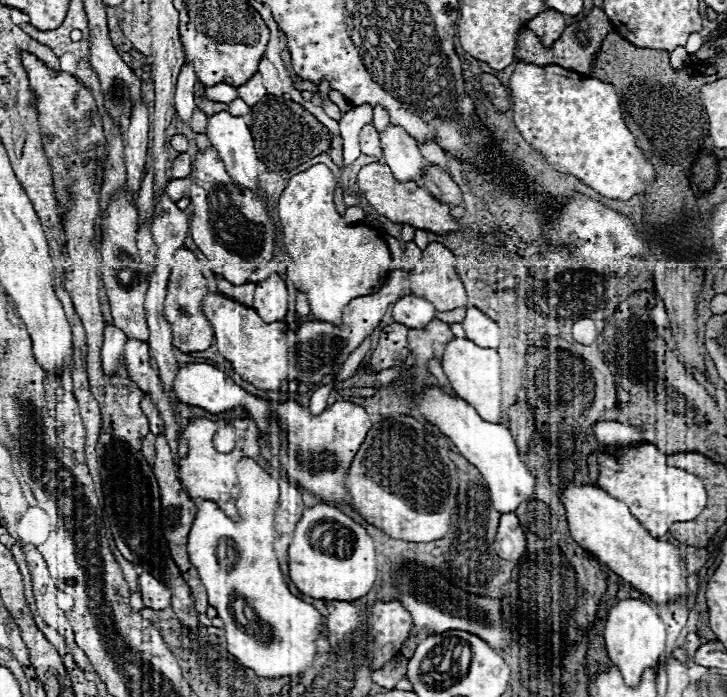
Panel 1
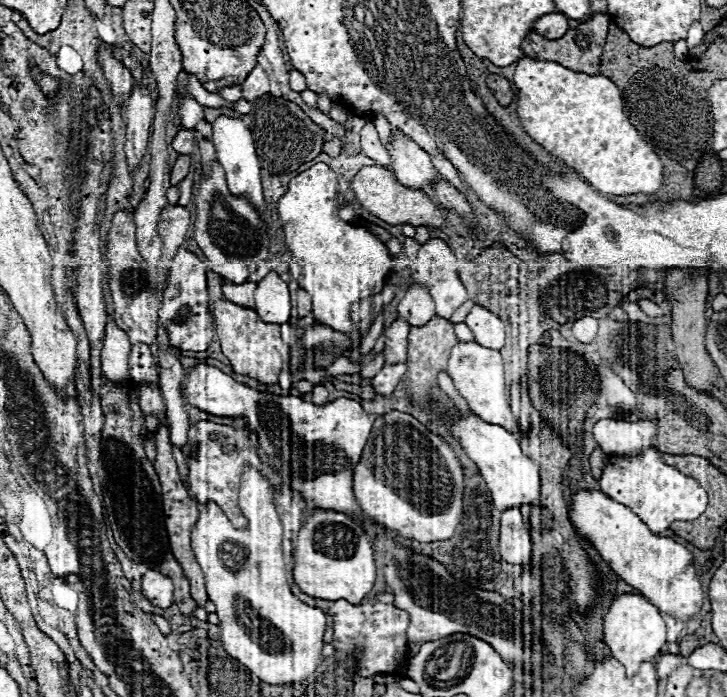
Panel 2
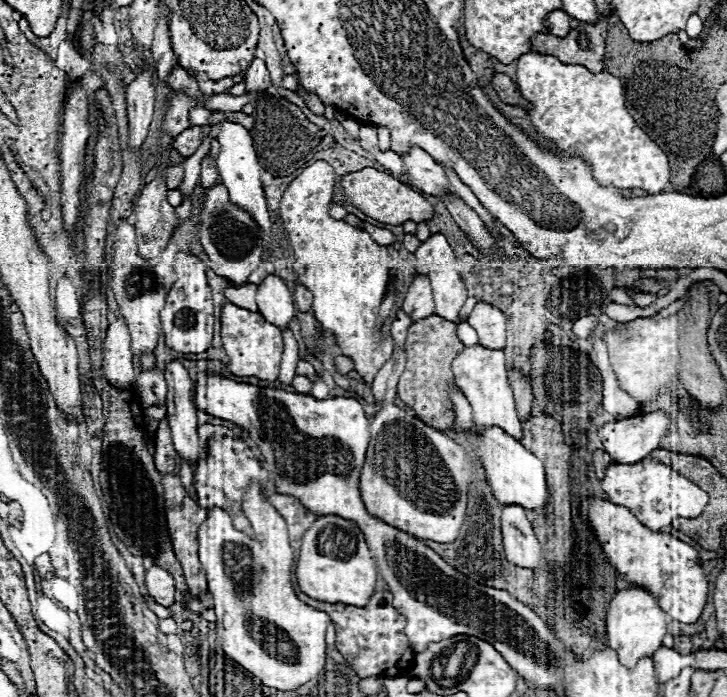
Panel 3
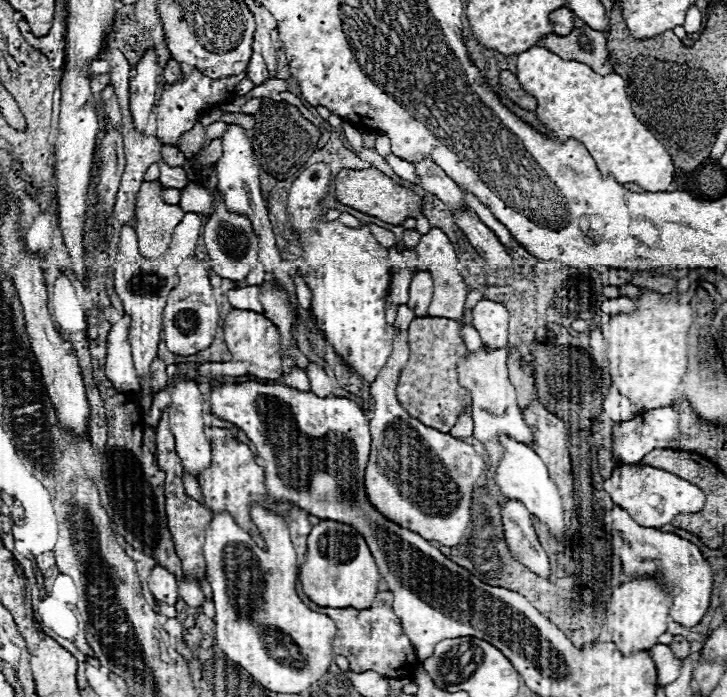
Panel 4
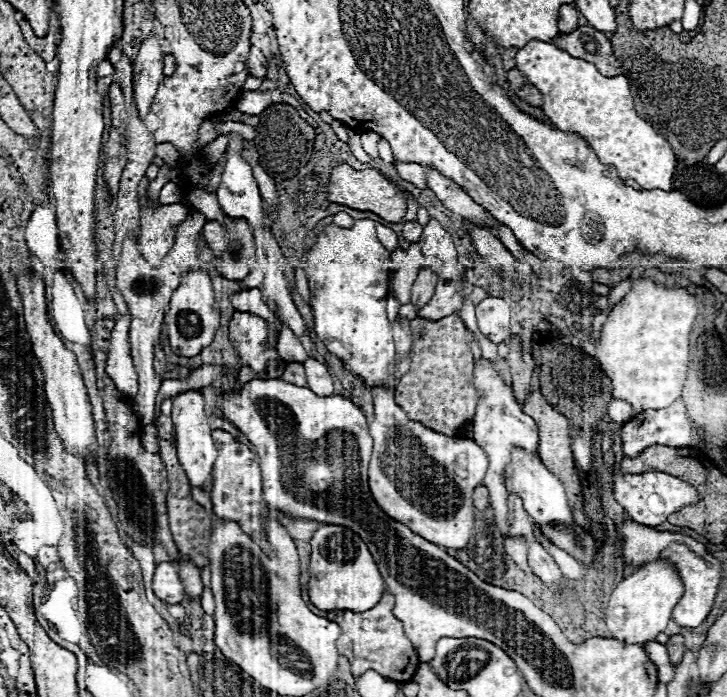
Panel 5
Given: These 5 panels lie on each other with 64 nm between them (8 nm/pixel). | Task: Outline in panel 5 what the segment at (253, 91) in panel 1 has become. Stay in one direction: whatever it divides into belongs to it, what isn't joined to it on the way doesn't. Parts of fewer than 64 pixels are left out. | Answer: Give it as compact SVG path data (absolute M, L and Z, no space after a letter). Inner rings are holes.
M254 46L250 48L250 54L248 54L248 70L250 70L252 76L258 76L258 78L264 78L266 76L266 58Z

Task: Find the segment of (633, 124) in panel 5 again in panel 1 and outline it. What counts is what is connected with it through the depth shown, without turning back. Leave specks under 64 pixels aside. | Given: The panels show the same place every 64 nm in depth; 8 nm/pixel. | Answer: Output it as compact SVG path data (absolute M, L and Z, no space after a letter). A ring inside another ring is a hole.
M518 62L512 78L512 106L514 106L514 122L524 140L538 150L558 172L572 174L582 180L586 186L594 188L598 194L612 200L628 200L634 194L644 192L656 180L654 164L644 156L644 150L636 146L634 134L622 120L620 98L612 84L586 78L578 72L570 72L562 66L536 66Z

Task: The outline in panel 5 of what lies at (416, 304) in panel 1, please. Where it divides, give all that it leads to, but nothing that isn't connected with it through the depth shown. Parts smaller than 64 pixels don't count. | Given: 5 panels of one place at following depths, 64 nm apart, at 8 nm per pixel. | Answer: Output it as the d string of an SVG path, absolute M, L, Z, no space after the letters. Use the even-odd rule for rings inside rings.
M422 268L416 282L414 282L414 288L412 288L412 304L420 310L424 304L428 304L428 300L432 298L434 294L434 288L436 288L436 280L438 280L438 274L432 270L432 268Z

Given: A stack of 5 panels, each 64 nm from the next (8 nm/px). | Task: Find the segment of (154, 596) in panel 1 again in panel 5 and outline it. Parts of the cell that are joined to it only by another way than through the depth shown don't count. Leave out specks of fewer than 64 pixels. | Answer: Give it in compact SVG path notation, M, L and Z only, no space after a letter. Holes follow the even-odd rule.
M160 562L154 572L152 588L156 596L168 604L180 604L186 598L184 584L178 576L178 564L172 562Z

